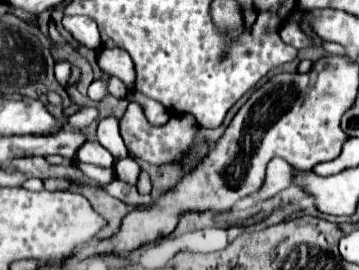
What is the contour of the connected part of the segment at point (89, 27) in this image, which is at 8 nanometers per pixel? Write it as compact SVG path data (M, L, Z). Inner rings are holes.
M65 16L63 26L65 26L65 30L71 32L71 36L79 44L83 44L87 48L93 48L93 50L101 46L99 28L95 26L95 20L91 20L89 16Z

